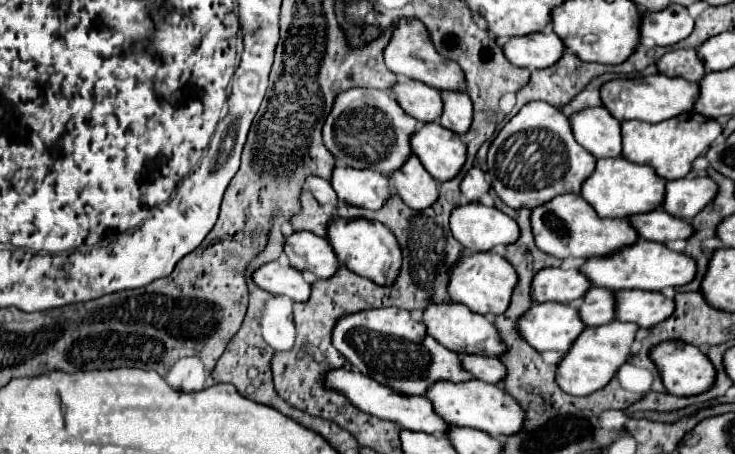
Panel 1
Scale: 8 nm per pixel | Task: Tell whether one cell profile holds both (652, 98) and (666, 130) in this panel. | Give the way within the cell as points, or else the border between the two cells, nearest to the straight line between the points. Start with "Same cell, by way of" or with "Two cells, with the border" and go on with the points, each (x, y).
Two cells, with the border (621, 122), (637, 120), (645, 123), (655, 124), (660, 123), (665, 119), (671, 119), (671, 117), (676, 117), (677, 115), (688, 113), (692, 110)

